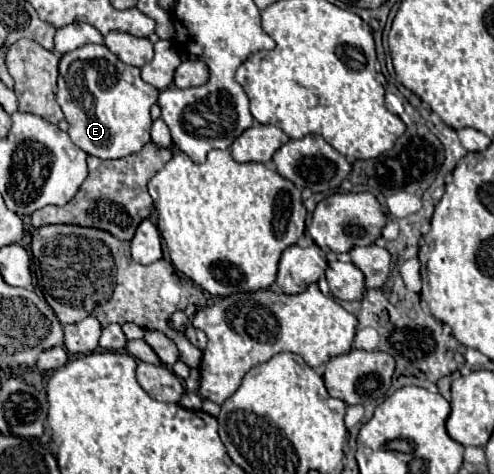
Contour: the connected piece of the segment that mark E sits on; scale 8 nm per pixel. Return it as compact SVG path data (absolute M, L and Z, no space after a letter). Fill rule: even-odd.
M83 45L69 51L59 61L57 103L69 121L71 141L87 155L99 159L121 159L139 153L151 141L149 109L157 101L159 89L147 85L139 69L125 65L105 45Z

